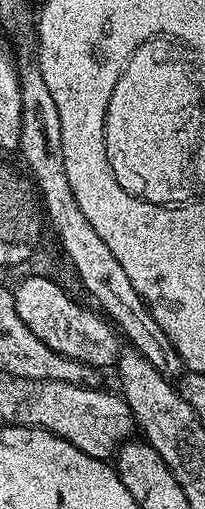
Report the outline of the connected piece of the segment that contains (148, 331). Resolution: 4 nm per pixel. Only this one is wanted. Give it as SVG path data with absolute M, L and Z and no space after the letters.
M36 37L23 39L17 46L16 71L23 112L21 153L28 155L29 162L32 162L28 171L31 178L44 187L41 196L47 202L46 216L53 224L52 229L61 243L64 255L75 266L82 291L86 295L89 293L98 302L96 305L103 311L104 317L120 331L124 341L125 338L129 341L126 343L132 349L138 350L166 378L176 379L183 370L179 352L171 344L167 332L159 328L155 316L149 311L149 305L139 296L139 292L135 292L135 284L131 284L127 272L123 272L123 264L111 256L111 248L107 248L99 232L87 224L87 216L83 216L83 210L71 192L71 182L67 180L67 168L63 164L63 128L59 124L59 108L51 97L51 88L47 88L47 80L43 80L43 72L38 65L38 50Z

